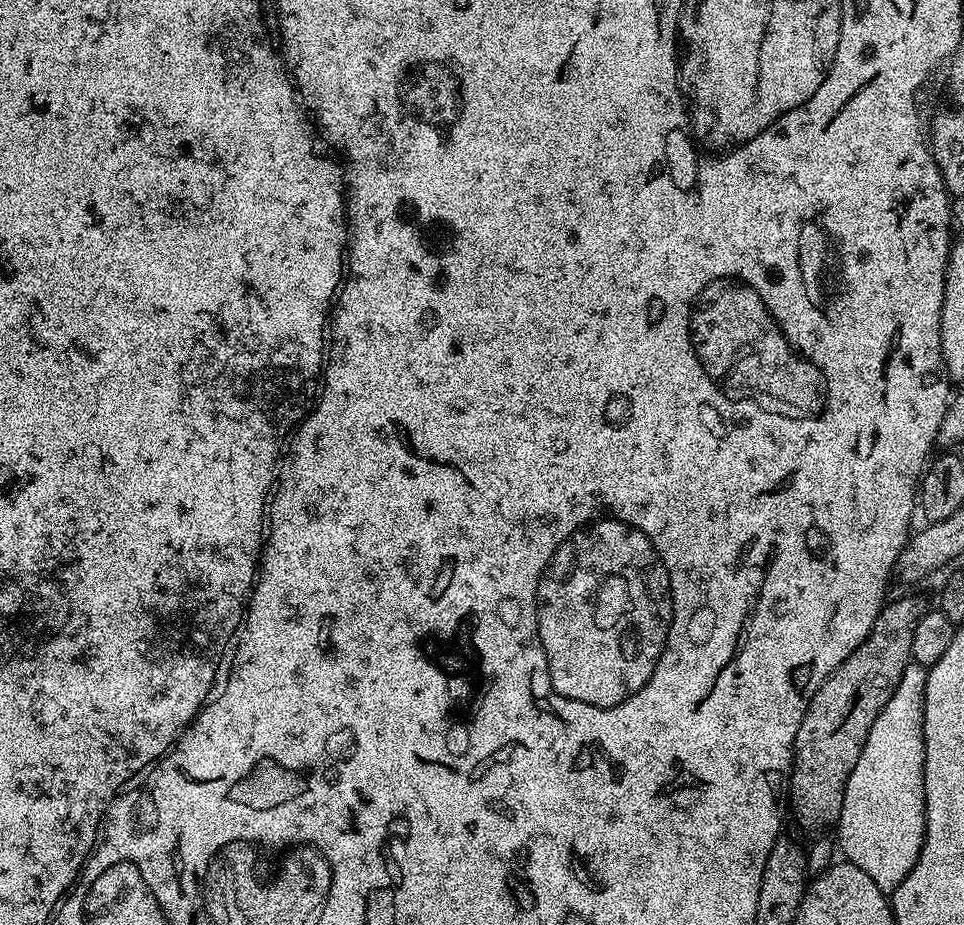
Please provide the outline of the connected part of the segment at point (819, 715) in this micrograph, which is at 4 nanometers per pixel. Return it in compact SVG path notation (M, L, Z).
M904 596L901 600L889 599L862 646L858 646L858 650L854 650L854 654L850 654L850 658L846 658L842 666L838 666L824 679L814 698L808 702L802 726L798 726L790 773L790 812L791 815L792 812L796 815L796 820L802 827L828 828L839 821L850 770L854 770L858 763L858 754L862 754L862 746L866 746L866 738L870 735L870 726L874 726L874 718L882 714L882 706L886 706L886 702L890 702L890 694L898 690L898 682L902 682L906 666L913 663L914 626L918 626L925 611L926 605L916 596Z

